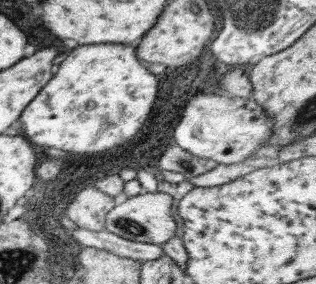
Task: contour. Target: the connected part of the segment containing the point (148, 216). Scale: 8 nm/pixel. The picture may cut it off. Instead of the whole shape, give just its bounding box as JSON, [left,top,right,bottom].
[105,191,177,245]

